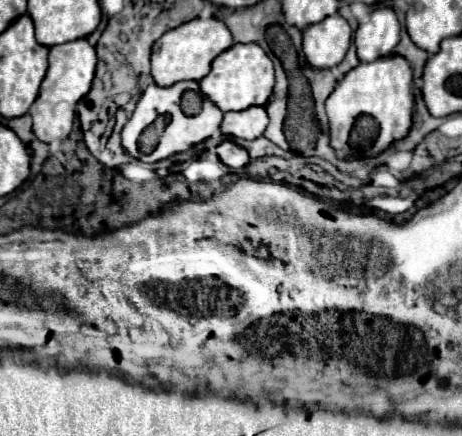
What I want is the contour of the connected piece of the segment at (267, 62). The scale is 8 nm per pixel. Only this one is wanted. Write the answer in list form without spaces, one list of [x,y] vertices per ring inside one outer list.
[[[235,43],[215,57],[209,75],[205,75],[199,83],[201,93],[207,95],[221,111],[243,111],[251,105],[267,103],[275,85],[273,63],[257,43]]]

